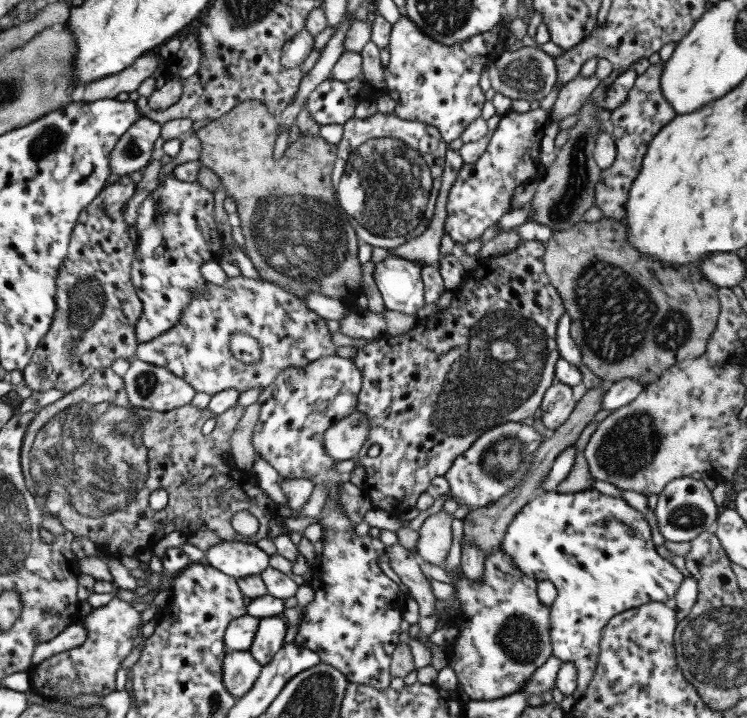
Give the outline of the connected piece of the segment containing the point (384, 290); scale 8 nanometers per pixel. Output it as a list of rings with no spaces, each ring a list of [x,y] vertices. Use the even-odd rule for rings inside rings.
[[[388,254],[383,261],[375,264],[374,279],[384,299],[386,310],[403,314],[415,314],[427,303],[424,297],[424,286],[421,280],[422,264],[416,260],[404,260],[394,254]]]

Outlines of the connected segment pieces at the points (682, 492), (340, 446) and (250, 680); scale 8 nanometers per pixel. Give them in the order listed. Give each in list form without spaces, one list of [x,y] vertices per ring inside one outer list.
[[[690,476],[671,480],[658,495],[654,511],[658,520],[660,534],[670,542],[691,542],[701,532],[713,530],[720,507],[716,505],[713,494],[701,479]]]
[[[353,412],[336,422],[324,436],[326,453],[335,461],[356,459],[370,433],[370,419],[366,413]]]
[[[228,651],[222,663],[222,680],[226,690],[236,699],[244,696],[256,682],[262,667],[250,651]]]

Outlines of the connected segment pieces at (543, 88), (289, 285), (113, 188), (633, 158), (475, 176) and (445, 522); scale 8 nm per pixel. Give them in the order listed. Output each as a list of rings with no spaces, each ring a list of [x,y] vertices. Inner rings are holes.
[[[524,46],[518,50],[506,51],[488,64],[491,87],[496,93],[502,93],[512,100],[541,101],[551,92],[557,80],[556,61],[554,57],[538,49]]]
[[[256,100],[232,108],[208,122],[195,135],[202,144],[199,161],[222,179],[225,193],[235,200],[245,238],[244,247],[260,277],[280,285],[304,302],[308,291],[316,291],[353,307],[353,296],[364,291],[358,258],[360,239],[349,225],[348,216],[337,202],[332,186],[337,145],[326,142],[320,135],[302,134],[296,142],[288,144],[283,156],[276,160],[274,143],[278,138],[278,119],[270,114],[267,106]]]
[[[129,176],[120,177],[116,183],[105,186],[98,196],[78,216],[78,224],[72,230],[68,256],[62,262],[56,277],[55,306],[56,313],[49,332],[38,344],[29,364],[22,371],[22,384],[33,391],[46,391],[57,388],[64,392],[73,391],[86,383],[96,370],[110,367],[116,359],[126,357],[133,359],[139,346],[135,327],[142,315],[142,301],[138,300],[136,290],[130,280],[130,264],[134,260],[134,244],[128,236],[124,222],[126,203],[136,190],[136,185]]]
[[[662,61],[650,65],[644,73],[637,76],[626,102],[616,110],[607,113],[610,132],[616,143],[616,160],[610,168],[600,172],[600,180],[594,190],[594,206],[599,207],[606,218],[625,222],[628,191],[642,167],[643,156],[646,154],[649,142],[677,114],[662,95],[662,88],[660,88],[662,69],[664,69]]]
[[[530,107],[528,112],[508,110],[492,133],[490,142],[486,146],[486,152],[475,163],[462,165],[456,182],[452,184],[452,188],[448,192],[448,204],[446,204],[448,214],[446,214],[446,222],[444,222],[444,234],[449,234],[454,244],[458,242],[464,246],[468,242],[477,242],[485,230],[497,224],[500,217],[512,209],[514,190],[520,184],[524,184],[526,180],[536,180],[541,177],[544,173],[544,166],[540,161],[540,144],[542,144],[544,130],[549,121],[549,111],[540,107]]]
[[[442,509],[424,520],[418,530],[419,538],[414,551],[426,562],[443,566],[452,544],[452,520],[454,516]]]

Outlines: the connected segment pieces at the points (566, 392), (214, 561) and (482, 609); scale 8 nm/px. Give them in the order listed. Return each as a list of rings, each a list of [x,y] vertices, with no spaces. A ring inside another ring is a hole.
[[[558,381],[552,383],[541,402],[543,424],[548,429],[558,429],[572,414],[576,403],[574,392],[568,383]]]
[[[220,541],[205,552],[204,562],[236,580],[260,575],[270,567],[270,555],[255,543]]]
[[[494,550],[485,554],[484,578],[474,583],[464,574],[456,582],[457,593],[453,596],[460,600],[461,614],[449,618],[453,626],[459,630],[456,642],[444,647],[450,667],[456,672],[461,684],[460,690],[468,694],[470,700],[491,701],[504,698],[512,693],[522,691],[522,687],[530,681],[532,673],[538,670],[552,654],[552,638],[550,636],[550,607],[544,605],[536,594],[537,582],[520,573],[516,564],[504,554],[504,550]]]

